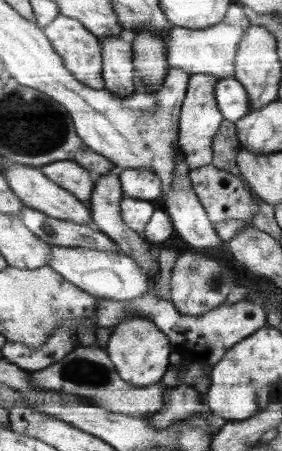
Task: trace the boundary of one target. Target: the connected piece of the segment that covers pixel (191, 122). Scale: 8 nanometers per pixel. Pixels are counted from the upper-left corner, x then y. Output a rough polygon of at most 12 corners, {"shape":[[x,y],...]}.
{"shape":[[194,74],[180,110],[188,167],[214,157],[223,124],[212,74]]}

